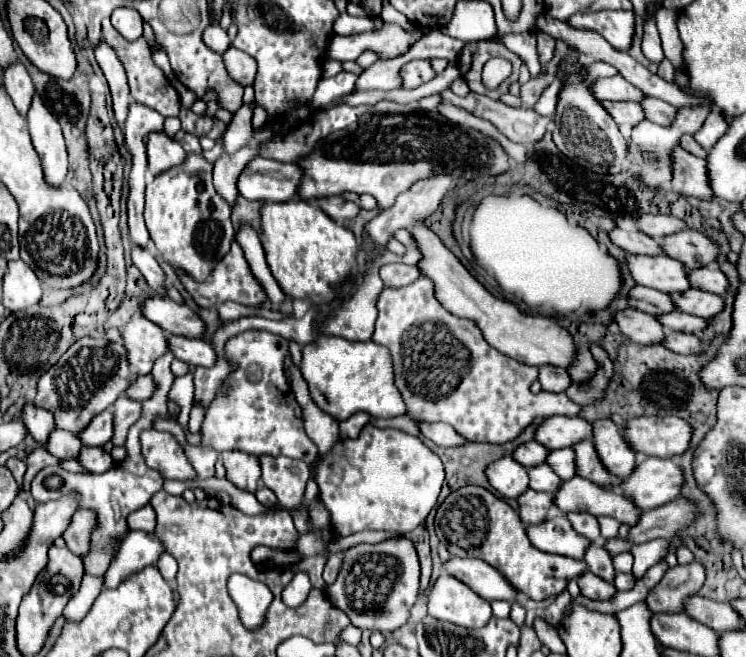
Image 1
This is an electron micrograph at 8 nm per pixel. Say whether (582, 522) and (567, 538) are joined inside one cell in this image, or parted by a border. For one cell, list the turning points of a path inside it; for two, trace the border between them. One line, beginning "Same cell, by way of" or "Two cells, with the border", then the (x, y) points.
Two cells, with the border (567, 517), (572, 528), (591, 543)

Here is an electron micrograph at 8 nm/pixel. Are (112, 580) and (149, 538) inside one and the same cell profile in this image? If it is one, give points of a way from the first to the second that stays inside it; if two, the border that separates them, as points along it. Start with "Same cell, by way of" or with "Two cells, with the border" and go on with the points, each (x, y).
Same cell, by way of (130, 557)

